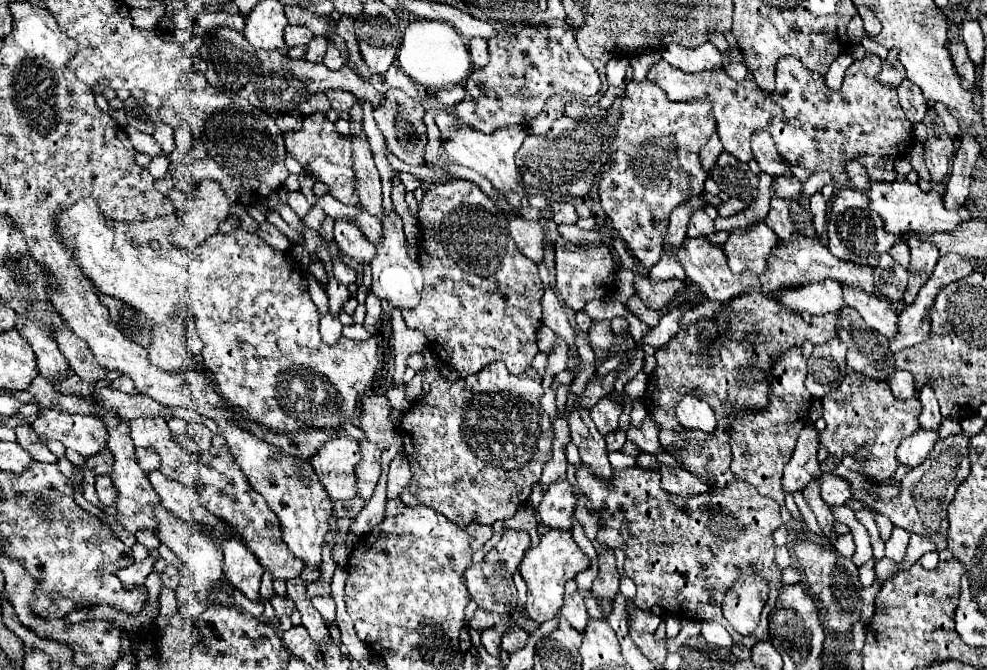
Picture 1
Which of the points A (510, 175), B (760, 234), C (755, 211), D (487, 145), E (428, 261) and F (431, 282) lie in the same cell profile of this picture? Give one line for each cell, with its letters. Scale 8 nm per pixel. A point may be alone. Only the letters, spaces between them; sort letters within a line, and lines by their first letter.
A D
B
C
E F

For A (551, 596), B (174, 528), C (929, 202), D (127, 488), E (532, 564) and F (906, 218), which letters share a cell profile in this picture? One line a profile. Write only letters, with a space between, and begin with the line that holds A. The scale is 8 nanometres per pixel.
A E
B
C F
D

